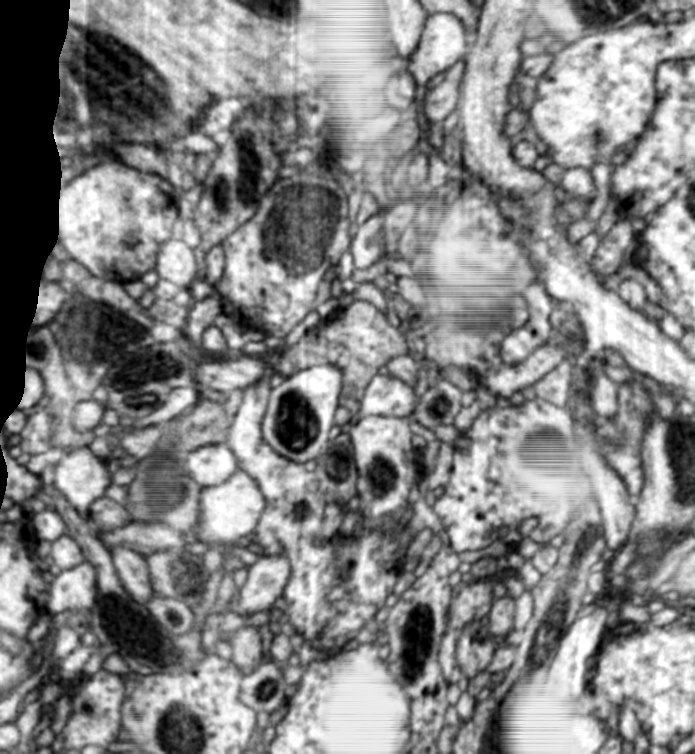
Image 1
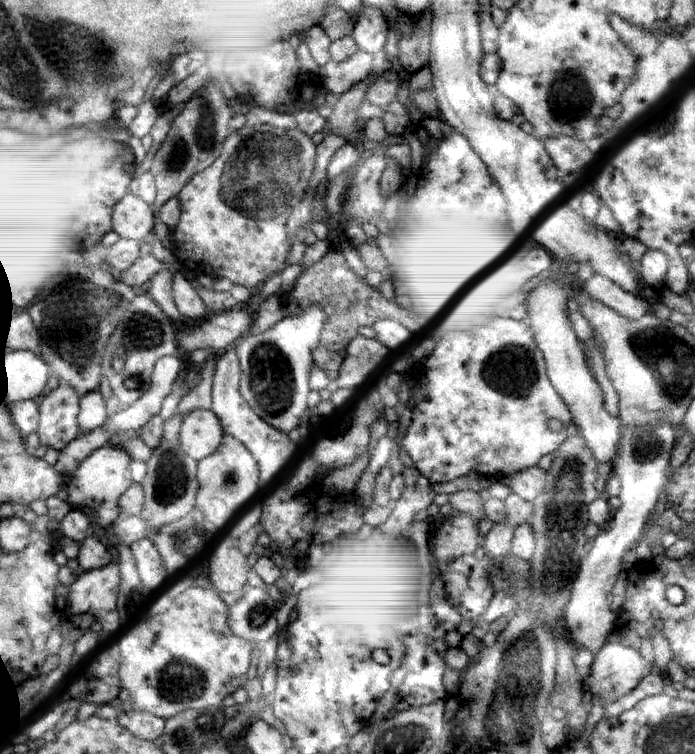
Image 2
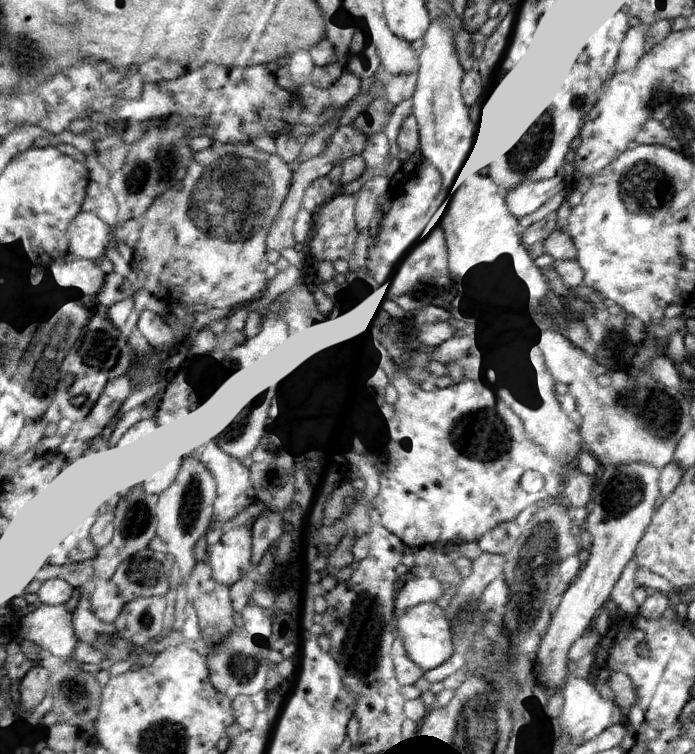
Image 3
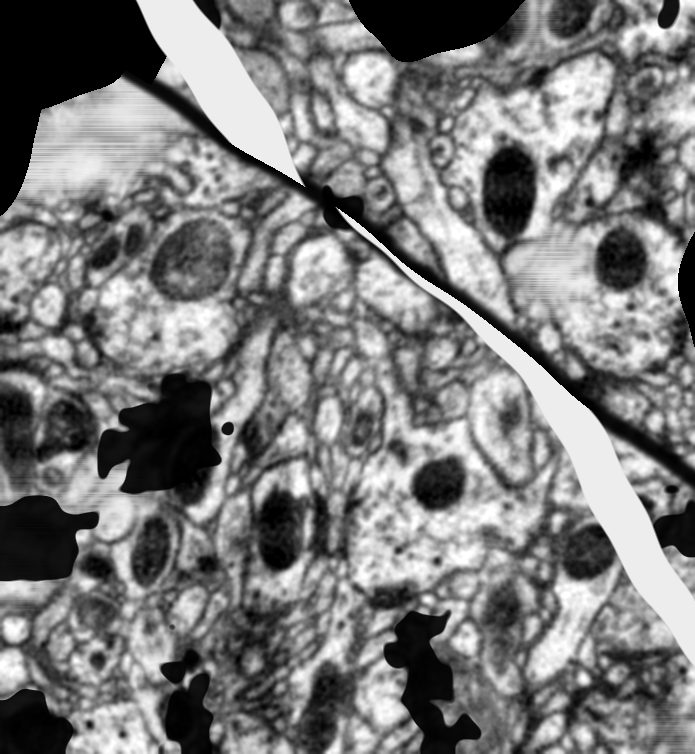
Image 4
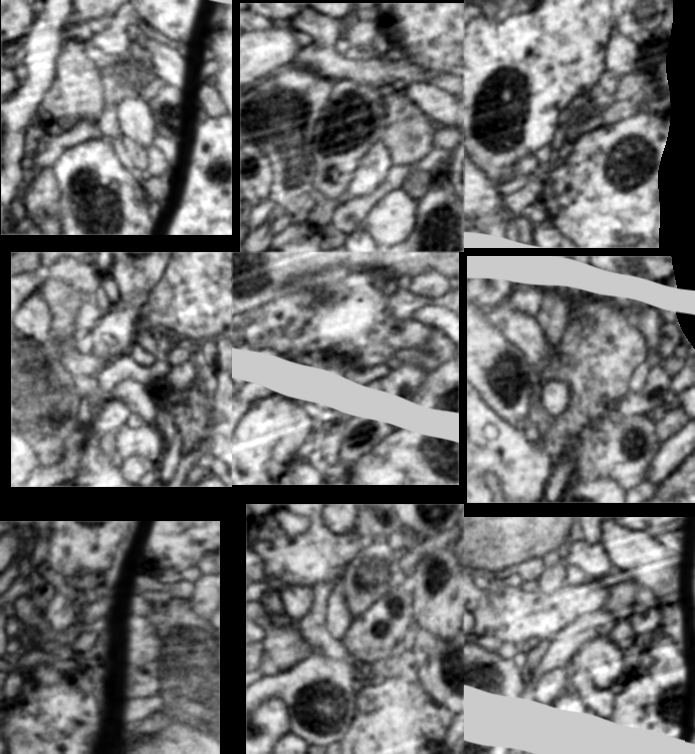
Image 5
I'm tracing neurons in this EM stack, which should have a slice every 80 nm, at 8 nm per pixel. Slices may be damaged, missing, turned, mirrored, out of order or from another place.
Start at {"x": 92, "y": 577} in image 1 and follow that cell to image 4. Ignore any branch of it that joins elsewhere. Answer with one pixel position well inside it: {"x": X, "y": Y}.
{"x": 7, "y": 669}

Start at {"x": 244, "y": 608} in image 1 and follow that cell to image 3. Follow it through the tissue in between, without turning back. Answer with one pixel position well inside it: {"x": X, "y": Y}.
{"x": 229, "y": 560}

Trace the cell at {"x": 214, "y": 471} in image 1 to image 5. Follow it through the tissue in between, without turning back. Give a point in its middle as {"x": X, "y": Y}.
{"x": 392, "y": 220}

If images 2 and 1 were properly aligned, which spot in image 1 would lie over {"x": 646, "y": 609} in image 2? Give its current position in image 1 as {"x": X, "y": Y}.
{"x": 617, "y": 671}

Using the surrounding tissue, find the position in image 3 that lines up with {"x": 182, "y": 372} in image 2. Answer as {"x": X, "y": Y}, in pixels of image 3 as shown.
{"x": 134, "y": 389}

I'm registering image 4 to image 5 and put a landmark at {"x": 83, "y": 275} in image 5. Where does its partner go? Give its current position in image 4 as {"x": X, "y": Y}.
{"x": 519, "y": 592}

